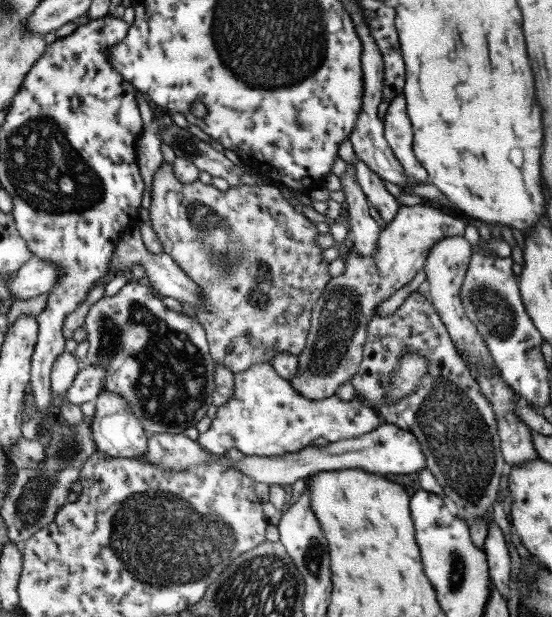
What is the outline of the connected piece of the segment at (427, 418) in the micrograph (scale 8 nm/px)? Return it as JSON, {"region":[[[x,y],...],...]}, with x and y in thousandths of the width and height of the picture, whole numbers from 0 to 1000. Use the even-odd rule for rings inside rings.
{"region":[[[755,470],[746,472],[708,512],[676,514],[668,524],[668,553],[661,558],[654,600],[636,621],[685,665],[681,669],[694,686],[739,697],[757,712],[768,731],[770,759],[801,789],[822,835],[844,849],[868,838],[879,844],[882,869],[875,898],[882,906],[882,927],[891,951],[917,972],[924,961],[924,903],[906,856],[891,841],[891,817],[904,796],[902,776],[918,757],[904,726],[895,668],[870,639],[861,614],[844,601],[783,491],[775,491]],[[734,566],[770,579],[775,601],[761,614],[754,637],[699,656],[696,642],[703,639],[703,616]]]}

